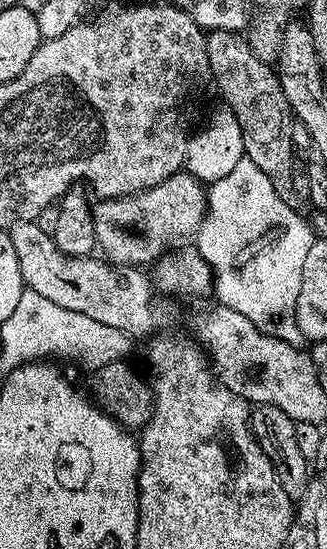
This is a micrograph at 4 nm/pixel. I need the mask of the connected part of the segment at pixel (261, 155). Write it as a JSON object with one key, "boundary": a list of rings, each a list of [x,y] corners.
{"boundary":[[[209,32],[205,38],[210,75],[222,96],[227,100],[229,110],[236,116],[243,134],[246,159],[263,170],[275,192],[292,209],[304,211],[307,204],[293,186],[295,149],[292,142],[292,128],[295,123],[276,69],[259,58],[251,50],[248,39],[240,32]]]}

